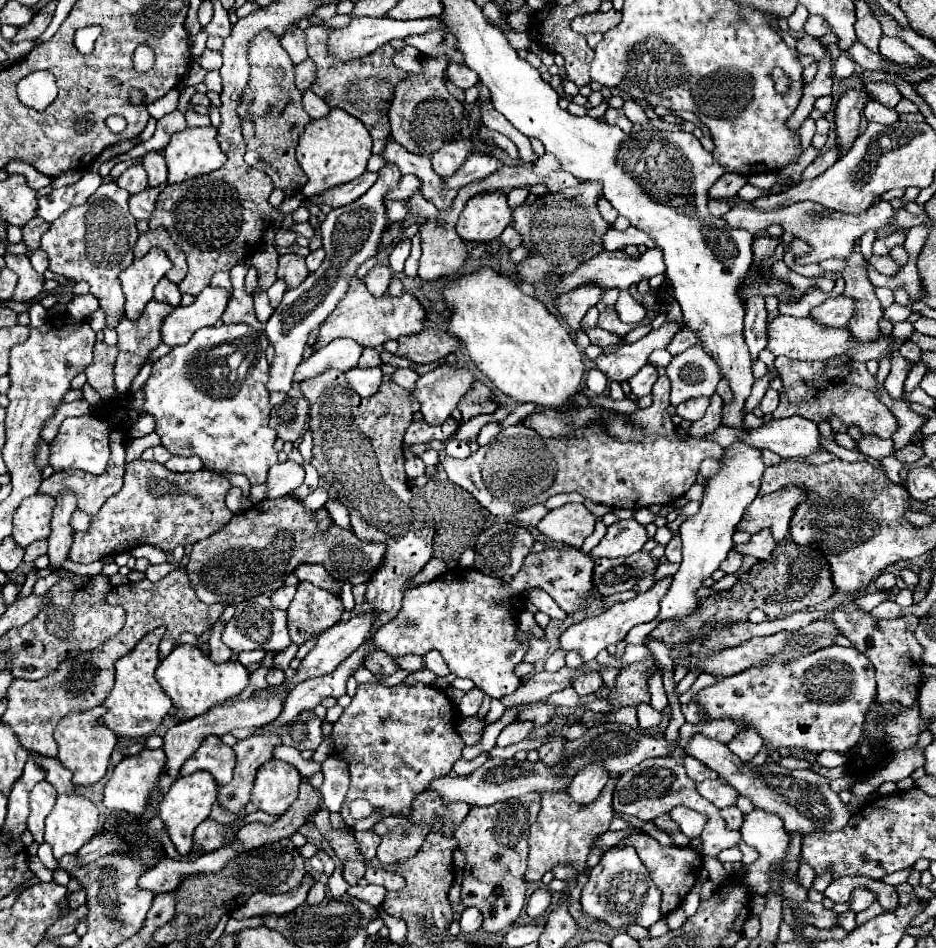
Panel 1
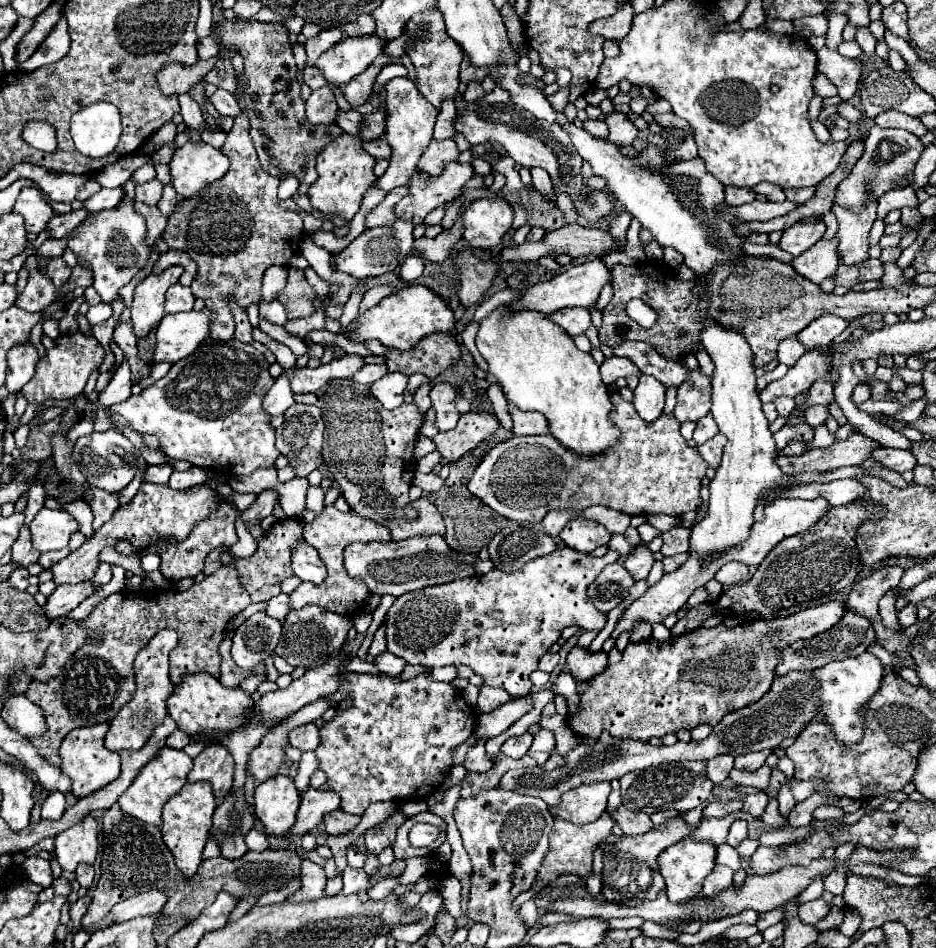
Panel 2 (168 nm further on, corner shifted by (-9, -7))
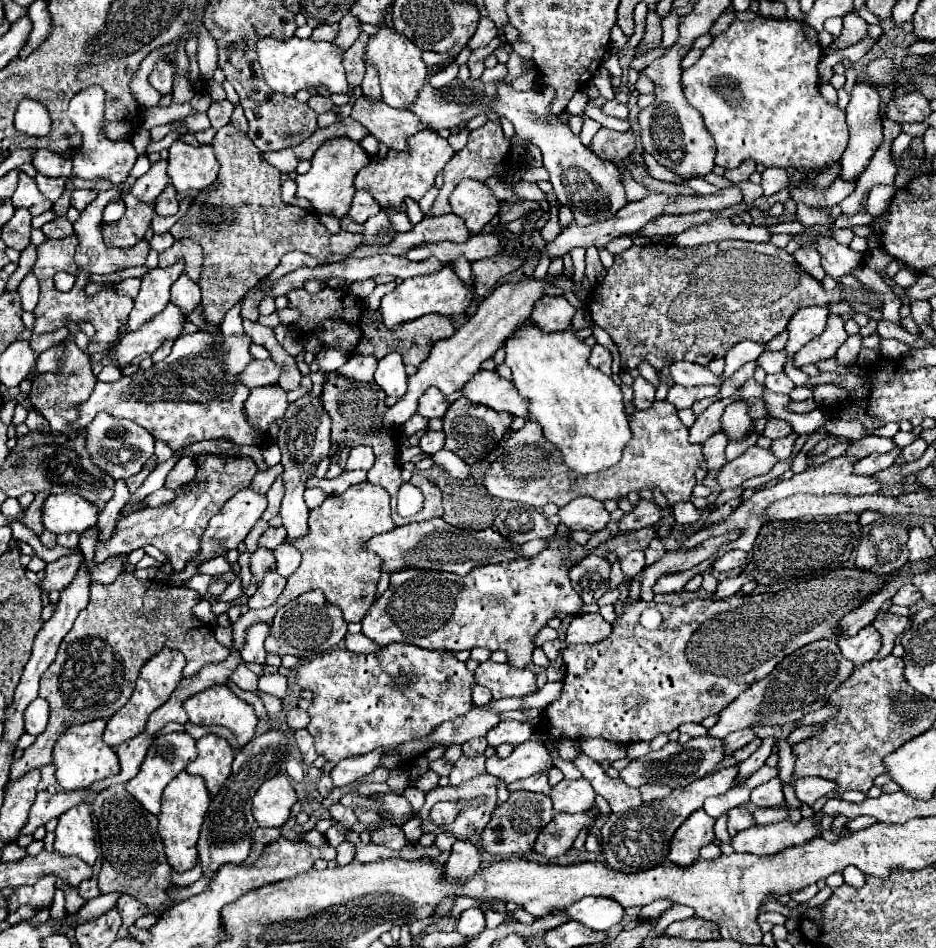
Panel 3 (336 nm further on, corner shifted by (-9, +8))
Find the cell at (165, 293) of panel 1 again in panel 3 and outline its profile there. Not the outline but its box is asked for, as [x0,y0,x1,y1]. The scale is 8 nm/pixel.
[170,275,200,315]

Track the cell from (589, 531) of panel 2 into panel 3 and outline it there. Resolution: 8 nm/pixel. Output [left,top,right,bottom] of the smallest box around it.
[558,497,610,533]

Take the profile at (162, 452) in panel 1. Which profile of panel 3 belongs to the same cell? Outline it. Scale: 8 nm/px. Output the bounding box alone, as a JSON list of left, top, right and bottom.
[126,457,156,493]

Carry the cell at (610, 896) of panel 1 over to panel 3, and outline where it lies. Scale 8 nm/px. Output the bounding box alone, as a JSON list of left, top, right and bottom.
[602,767,738,873]

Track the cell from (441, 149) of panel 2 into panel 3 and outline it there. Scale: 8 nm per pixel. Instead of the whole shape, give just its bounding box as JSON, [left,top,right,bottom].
[350,97,426,149]

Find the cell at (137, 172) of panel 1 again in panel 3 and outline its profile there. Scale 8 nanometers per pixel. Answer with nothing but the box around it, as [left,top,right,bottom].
[132,159,170,205]

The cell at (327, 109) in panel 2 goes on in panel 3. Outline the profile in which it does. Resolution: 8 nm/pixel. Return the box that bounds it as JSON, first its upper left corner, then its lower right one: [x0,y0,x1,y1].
[308,95,334,113]

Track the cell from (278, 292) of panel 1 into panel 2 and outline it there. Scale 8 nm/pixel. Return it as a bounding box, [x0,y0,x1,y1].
[260,300,288,326]

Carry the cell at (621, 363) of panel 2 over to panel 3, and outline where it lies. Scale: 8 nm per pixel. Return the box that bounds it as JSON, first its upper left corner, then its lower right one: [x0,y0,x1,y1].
[588,345,612,375]

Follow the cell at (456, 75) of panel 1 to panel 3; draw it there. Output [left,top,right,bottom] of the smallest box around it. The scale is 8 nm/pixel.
[468,15,498,51]

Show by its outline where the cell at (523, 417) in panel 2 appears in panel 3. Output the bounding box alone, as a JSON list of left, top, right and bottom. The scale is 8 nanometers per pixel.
[460,369,528,417]

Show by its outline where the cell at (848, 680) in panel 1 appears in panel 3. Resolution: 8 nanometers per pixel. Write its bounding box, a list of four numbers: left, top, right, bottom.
[838,625,882,667]

